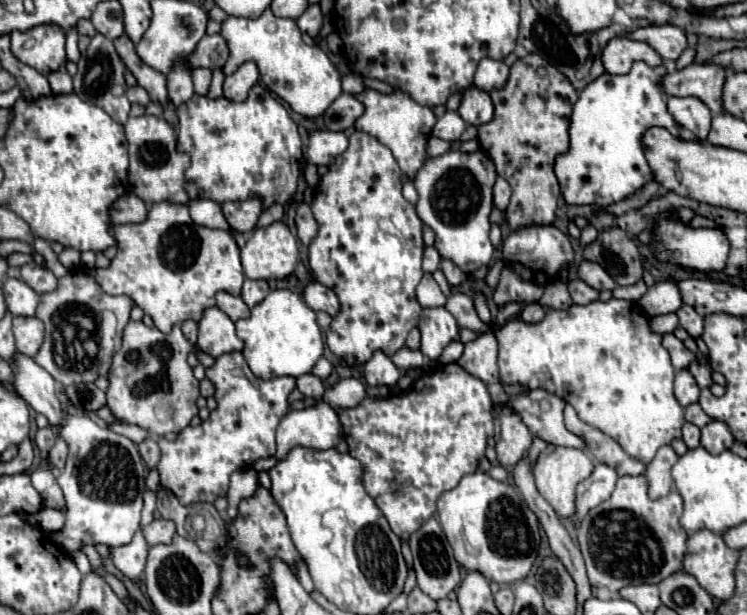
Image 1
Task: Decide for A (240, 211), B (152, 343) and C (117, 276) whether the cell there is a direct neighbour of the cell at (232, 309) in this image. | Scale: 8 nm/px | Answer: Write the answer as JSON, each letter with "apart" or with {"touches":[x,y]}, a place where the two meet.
{"A":"apart","B":"apart","C":{"touches":[225,291]}}

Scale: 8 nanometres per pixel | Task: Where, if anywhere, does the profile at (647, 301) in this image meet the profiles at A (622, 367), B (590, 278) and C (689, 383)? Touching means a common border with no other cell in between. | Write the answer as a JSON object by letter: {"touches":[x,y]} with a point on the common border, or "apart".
{"A":{"touches":[643,309]},"B":"apart","C":"apart"}

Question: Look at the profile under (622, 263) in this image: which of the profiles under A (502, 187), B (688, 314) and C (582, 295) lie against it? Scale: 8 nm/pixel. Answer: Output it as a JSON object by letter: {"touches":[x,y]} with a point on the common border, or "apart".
{"A":"apart","B":"apart","C":"apart"}

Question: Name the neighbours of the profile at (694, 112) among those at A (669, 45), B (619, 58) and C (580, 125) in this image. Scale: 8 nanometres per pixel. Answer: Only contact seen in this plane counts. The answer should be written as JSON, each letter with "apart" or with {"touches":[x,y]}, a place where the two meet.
{"A":"apart","B":"apart","C":{"touches":[670,113]}}

